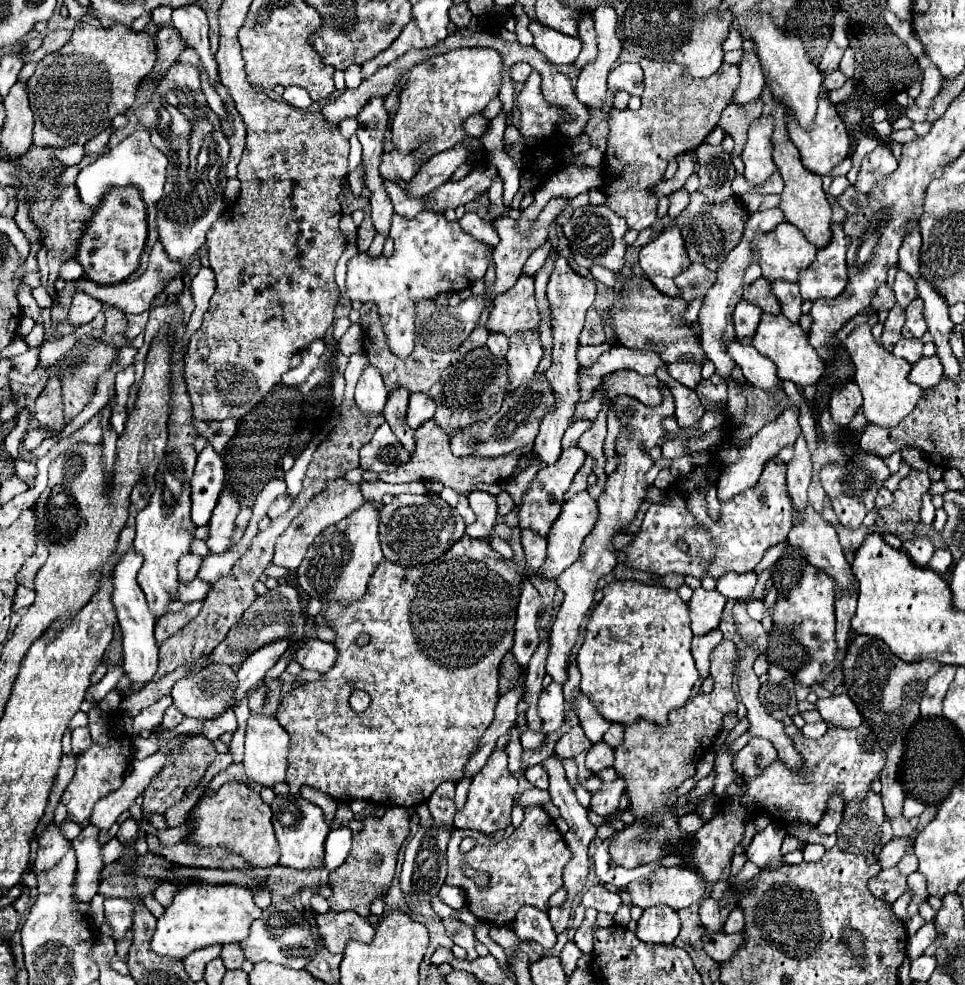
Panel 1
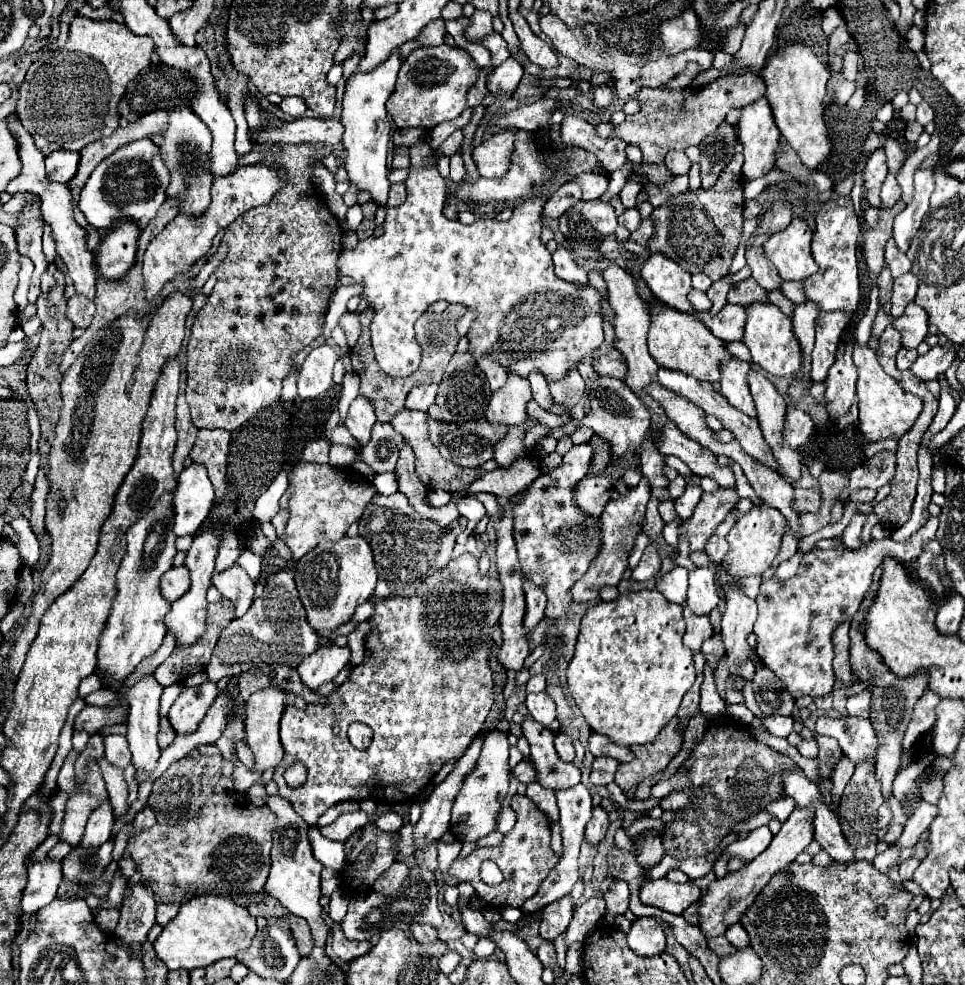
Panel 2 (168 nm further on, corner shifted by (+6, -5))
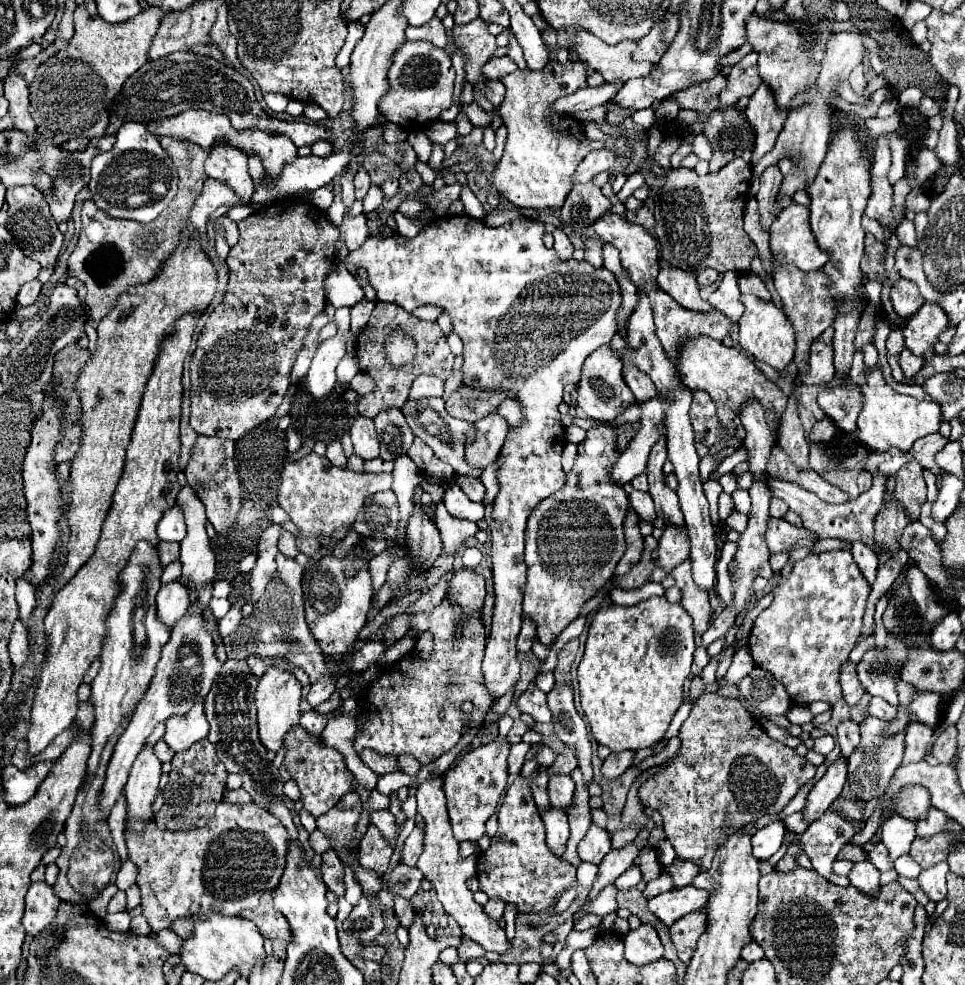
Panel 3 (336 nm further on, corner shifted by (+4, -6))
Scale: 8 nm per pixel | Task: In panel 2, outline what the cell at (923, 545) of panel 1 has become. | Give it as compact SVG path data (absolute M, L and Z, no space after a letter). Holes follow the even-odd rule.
M929 518L925 522L925 526L921 530L917 530L905 542L895 542L893 538L883 538L879 542L871 542L869 546L863 546L857 552L855 550L811 550L803 556L799 570L791 580L781 582L777 578L769 578L761 584L761 590L757 596L759 616L755 620L755 630L753 630L759 638L755 652L757 652L759 660L765 666L769 666L785 682L785 686L793 698L801 698L801 696L815 698L815 696L823 696L823 694L831 692L831 688L835 684L835 674L831 668L831 660L833 660L831 632L833 632L835 624L841 624L841 620L853 616L859 610L859 604L871 586L871 576L885 556L897 558L903 564L911 564L913 560L917 560L921 556L923 546L935 538L937 524L939 524L939 518Z

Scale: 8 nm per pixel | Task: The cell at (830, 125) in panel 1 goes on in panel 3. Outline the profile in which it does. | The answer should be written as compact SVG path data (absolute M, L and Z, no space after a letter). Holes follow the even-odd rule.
M751 13L747 17L747 33L749 33L749 43L753 45L753 51L757 51L759 55L759 75L763 83L767 83L773 89L779 107L787 111L791 99L797 93L809 91L809 87L817 81L817 75L821 69L809 61L807 49L801 45L801 37L797 29L787 21L775 21L775 19Z

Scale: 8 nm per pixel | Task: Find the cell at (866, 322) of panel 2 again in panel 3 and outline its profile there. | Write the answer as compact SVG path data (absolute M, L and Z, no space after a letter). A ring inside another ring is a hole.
M857 351L855 357L853 357L853 365L851 365L851 371L849 371L849 379L855 381L857 385L863 385L865 383L865 373L863 373L863 353Z

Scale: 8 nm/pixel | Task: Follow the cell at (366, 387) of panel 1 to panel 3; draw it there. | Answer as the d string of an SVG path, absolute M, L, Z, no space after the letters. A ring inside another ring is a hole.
M359 415L355 419L349 435L351 435L353 449L355 449L357 457L361 457L363 461L379 457L379 441L377 441L377 433L375 433L371 419Z

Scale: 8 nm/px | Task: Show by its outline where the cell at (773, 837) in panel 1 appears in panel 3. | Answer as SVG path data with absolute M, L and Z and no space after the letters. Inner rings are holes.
M775 821L763 829L759 829L753 835L753 855L761 861L771 857L775 851L779 851L785 835L785 825L781 821Z

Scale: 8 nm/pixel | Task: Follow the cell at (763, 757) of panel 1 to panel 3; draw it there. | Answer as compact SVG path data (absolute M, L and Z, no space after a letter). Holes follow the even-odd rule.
M703 693L697 699L689 717L679 729L679 739L681 747L675 761L649 777L639 787L637 795L641 805L661 813L663 829L677 855L681 859L695 861L701 871L711 867L715 847L719 847L723 837L727 837L725 827L729 823L735 823L735 827L745 827L763 815L781 813L783 807L795 797L797 789L815 777L815 765L807 763L805 757L799 757L791 747L771 739L761 721L755 719L737 699L721 697L719 693Z

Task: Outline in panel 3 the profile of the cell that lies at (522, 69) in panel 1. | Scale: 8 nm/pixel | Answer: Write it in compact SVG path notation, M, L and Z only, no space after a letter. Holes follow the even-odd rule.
M503 55L503 57L491 57L485 65L483 65L483 75L485 77L499 77L499 79L503 79L507 73L513 73L517 69L517 65L507 57L507 55Z

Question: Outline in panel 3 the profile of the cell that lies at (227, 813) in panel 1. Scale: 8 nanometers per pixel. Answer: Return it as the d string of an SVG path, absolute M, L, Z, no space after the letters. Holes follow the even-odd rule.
M219 803L217 805L217 811L215 815L209 819L209 823L201 829L195 829L195 831L163 831L159 829L153 821L151 825L147 825L147 829L135 837L135 833L127 833L127 849L131 853L131 861L137 861L137 867L139 867L139 889L141 889L141 909L143 909L143 915L147 917L149 921L149 927L151 927L151 933L159 933L163 929L171 929L171 925L181 919L181 917L199 917L199 919L205 919L207 915L211 913L221 913L221 915L239 915L243 909L255 909L259 905L259 899L265 891L271 891L279 885L281 881L281 875L285 871L285 863L287 863L287 829L281 825L281 821L277 817L273 817L269 811L265 809L259 809L255 803L247 803L247 805L231 805L231 803Z

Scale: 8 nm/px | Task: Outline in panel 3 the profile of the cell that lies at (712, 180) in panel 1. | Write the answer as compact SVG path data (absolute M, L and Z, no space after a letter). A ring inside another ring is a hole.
M737 105L717 109L703 123L707 125L705 135L715 149L711 159L711 173L717 173L729 161L741 157L745 147L753 147L755 143L755 129Z

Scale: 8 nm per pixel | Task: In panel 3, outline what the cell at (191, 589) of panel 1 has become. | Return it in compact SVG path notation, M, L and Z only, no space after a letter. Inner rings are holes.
M211 599L209 607L211 607L213 615L215 615L217 619L221 619L221 617L225 617L225 613L231 609L231 601L229 601L229 599Z

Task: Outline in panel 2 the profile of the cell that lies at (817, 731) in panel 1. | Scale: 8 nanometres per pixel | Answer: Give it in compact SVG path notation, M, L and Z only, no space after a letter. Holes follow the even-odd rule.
M811 738L811 740L801 740L797 750L805 756L805 758L815 758L817 756L817 740Z

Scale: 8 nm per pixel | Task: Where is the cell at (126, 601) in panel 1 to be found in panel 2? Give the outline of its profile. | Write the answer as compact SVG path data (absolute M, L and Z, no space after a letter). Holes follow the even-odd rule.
M143 676L137 680L133 686L123 688L125 700L129 700L129 718L127 718L127 742L133 754L133 764L137 770L153 770L157 756L159 756L159 746L157 746L157 732L159 732L159 698L163 694L163 688L153 676Z

